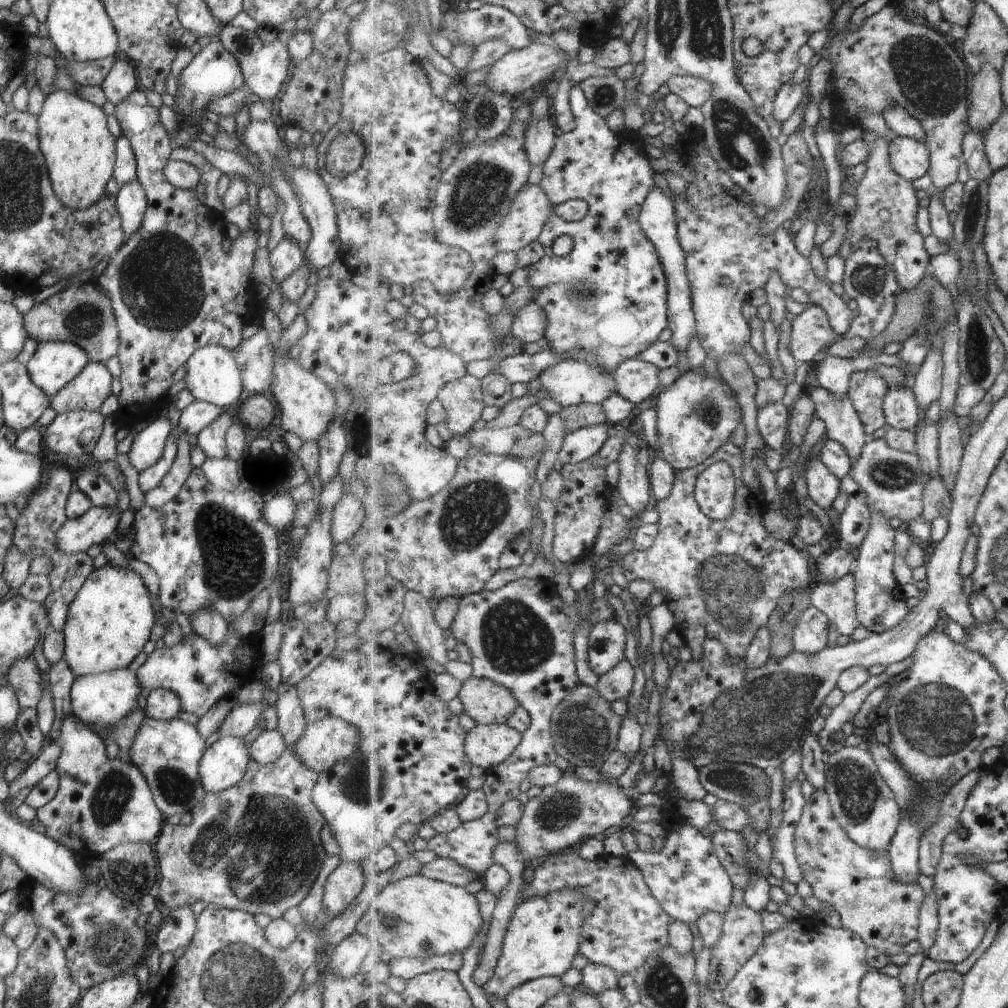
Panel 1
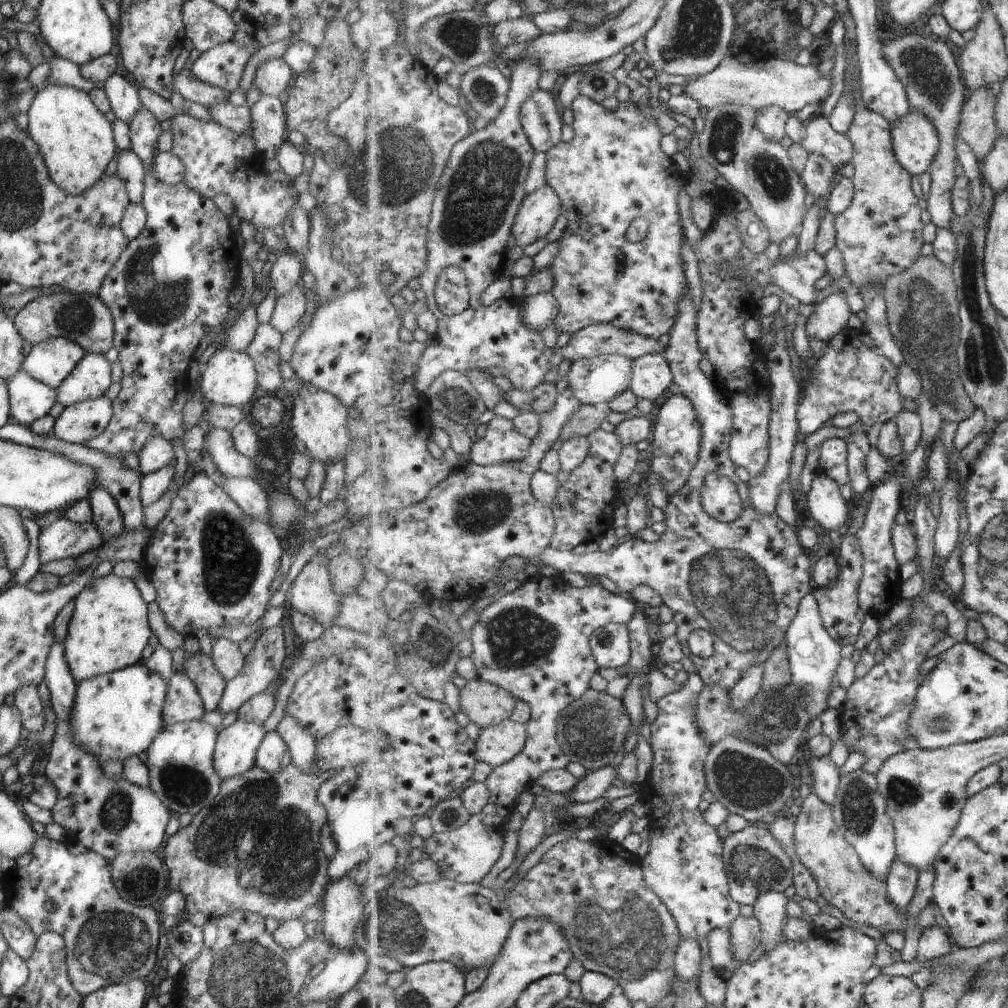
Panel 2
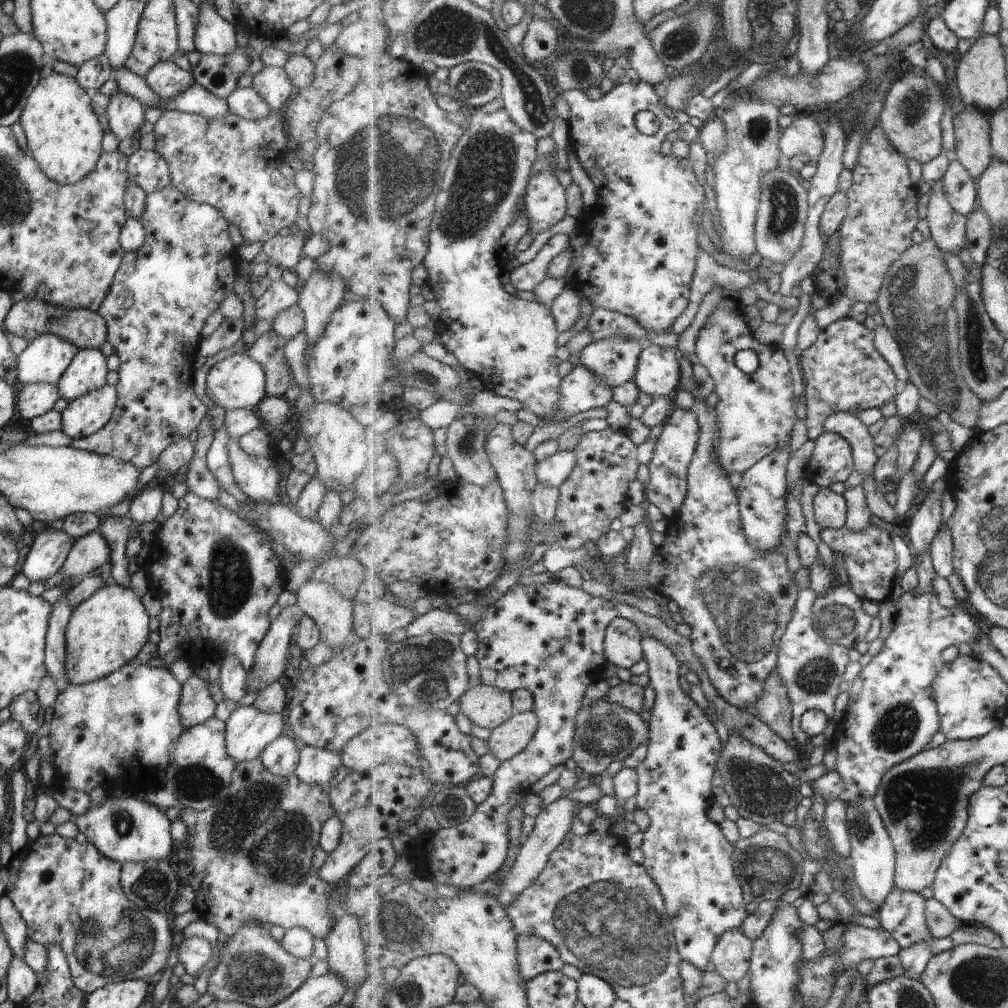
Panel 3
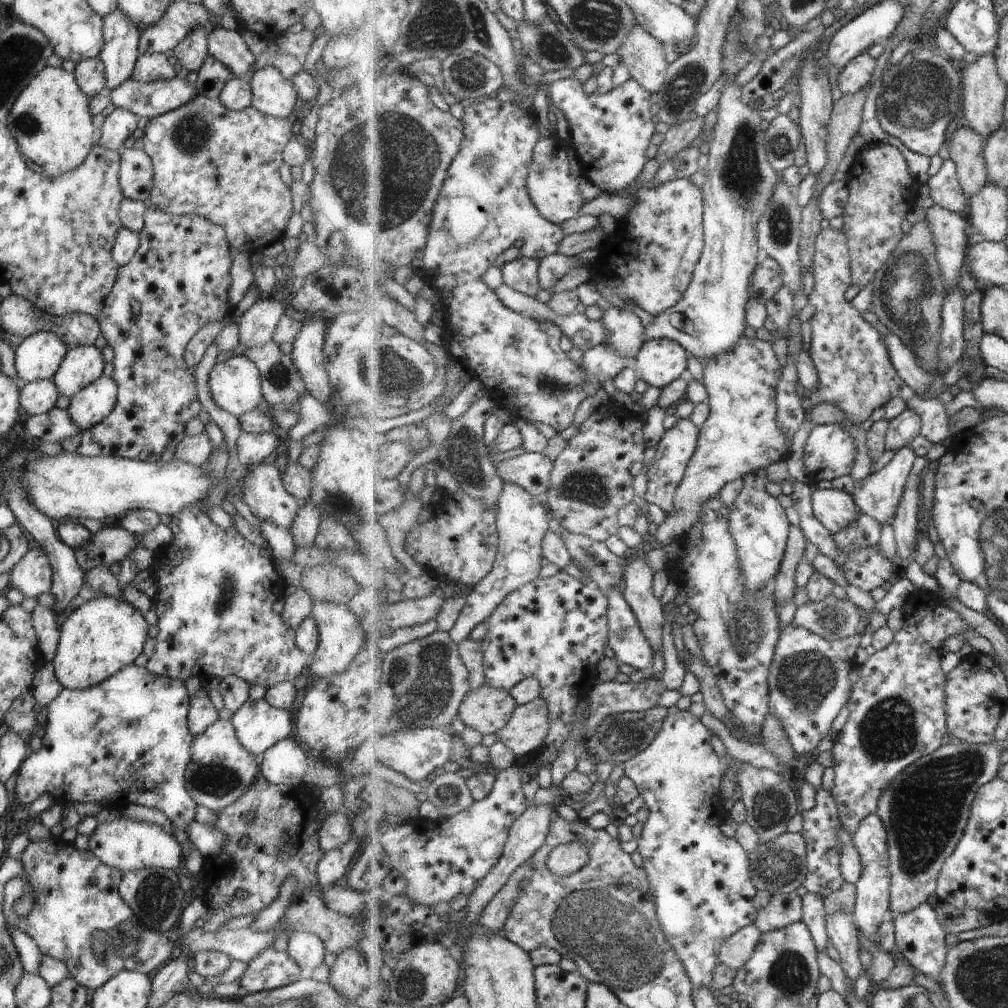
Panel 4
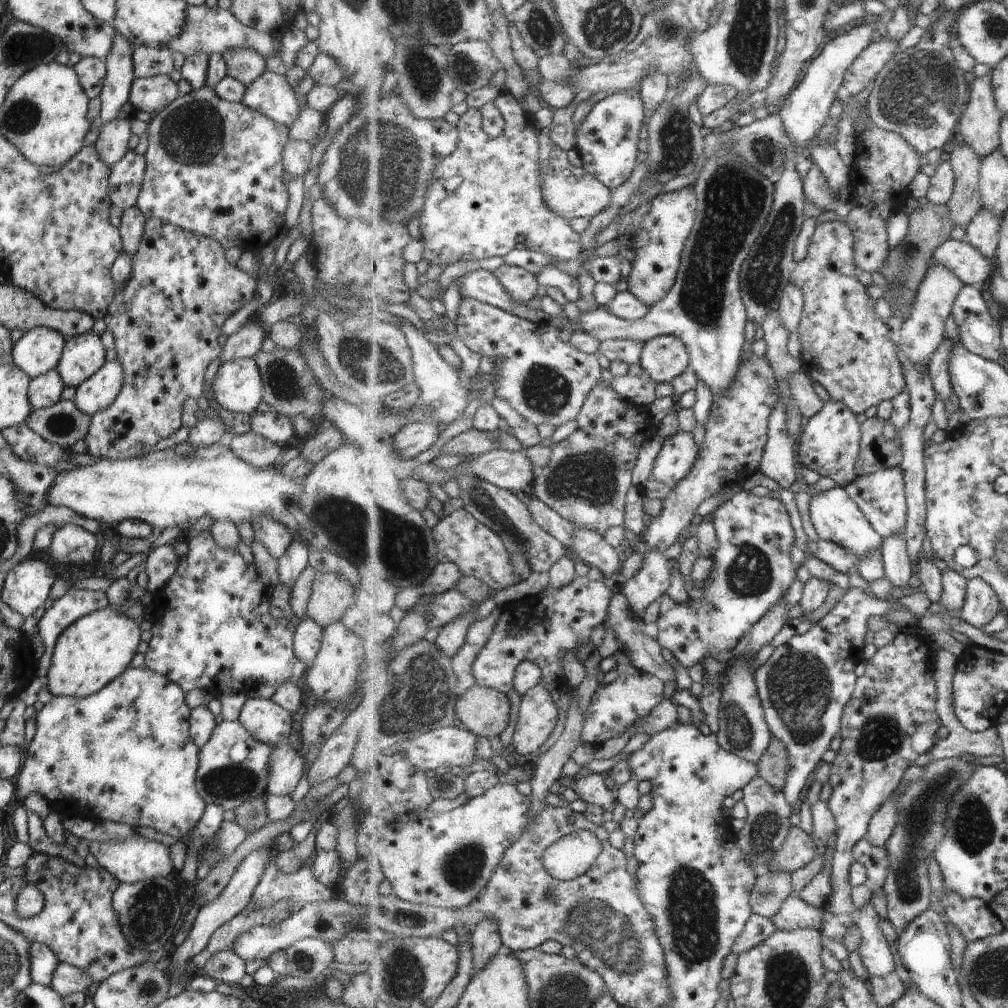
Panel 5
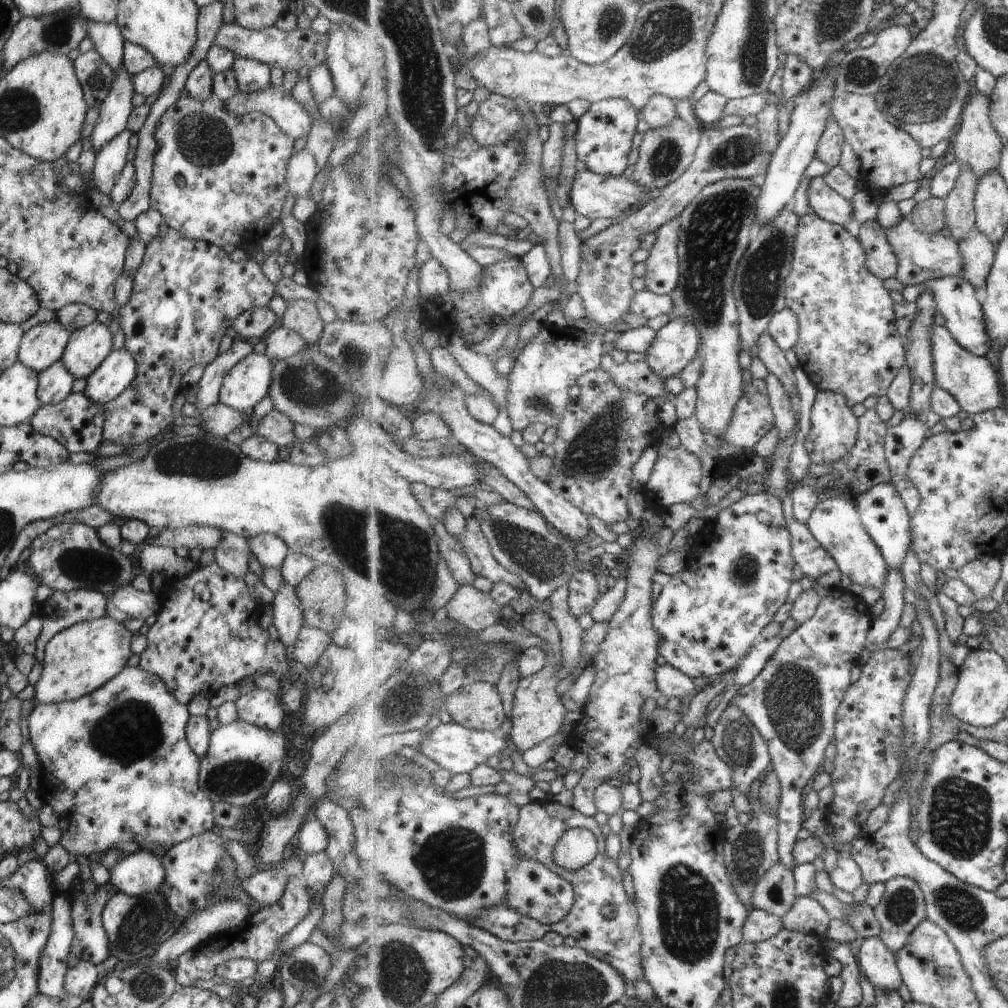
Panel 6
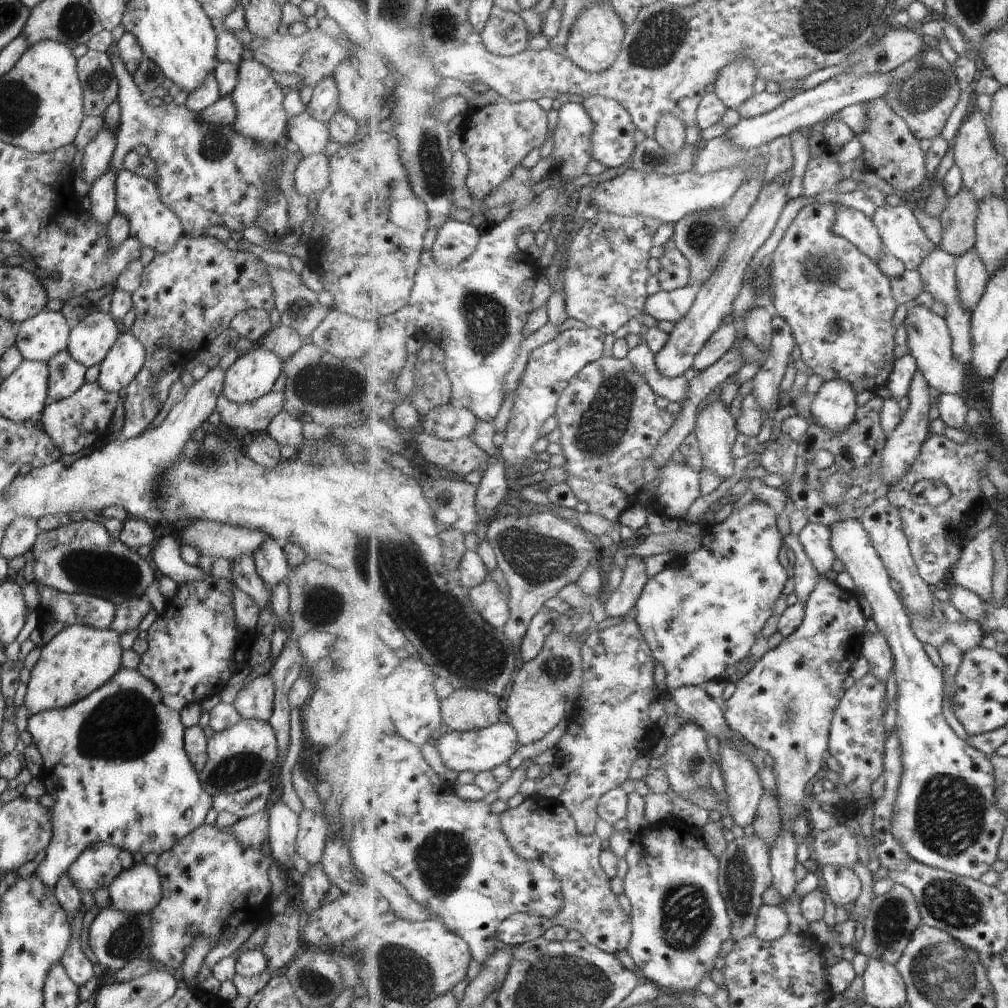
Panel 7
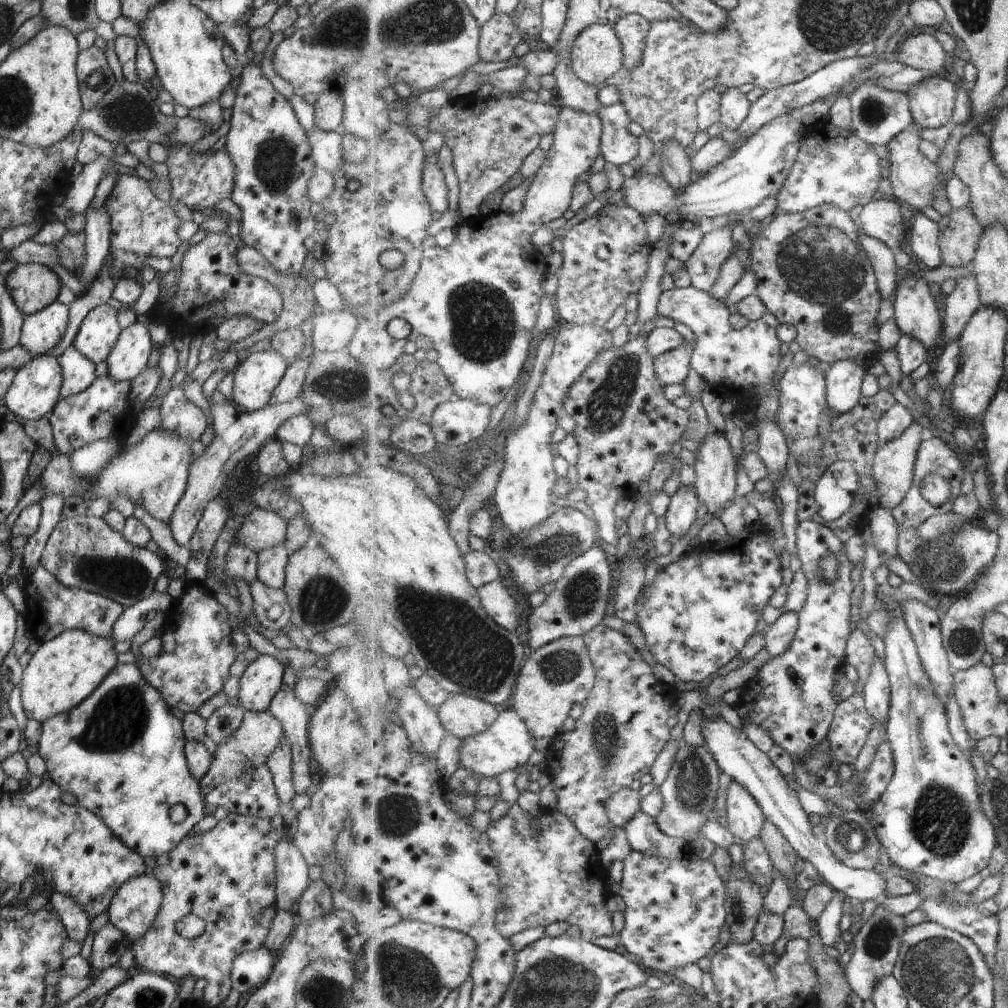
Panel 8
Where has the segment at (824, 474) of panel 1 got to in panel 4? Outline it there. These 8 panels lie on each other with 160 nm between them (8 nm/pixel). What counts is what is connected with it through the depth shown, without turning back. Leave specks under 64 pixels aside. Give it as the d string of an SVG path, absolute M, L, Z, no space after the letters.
M813 489L814 515L833 534L856 519L858 512L855 502L850 494L841 490Z

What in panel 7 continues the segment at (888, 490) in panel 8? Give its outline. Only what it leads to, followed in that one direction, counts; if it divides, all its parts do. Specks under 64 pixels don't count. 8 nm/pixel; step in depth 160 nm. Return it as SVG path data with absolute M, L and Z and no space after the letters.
M921 370L913 377L910 393L908 394L908 408L903 420L896 426L896 429L888 437L882 459L882 471L886 481L893 486L895 481L906 475L908 468L915 462L921 452L923 443L931 436L929 430L929 410L931 410L931 394L929 394L930 384Z

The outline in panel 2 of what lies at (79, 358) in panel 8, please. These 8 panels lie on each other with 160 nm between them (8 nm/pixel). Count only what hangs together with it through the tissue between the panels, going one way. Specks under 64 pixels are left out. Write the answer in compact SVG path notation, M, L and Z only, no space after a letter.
M19 369L6 378L11 419L28 426L47 414L55 403L56 390L31 378L27 371Z

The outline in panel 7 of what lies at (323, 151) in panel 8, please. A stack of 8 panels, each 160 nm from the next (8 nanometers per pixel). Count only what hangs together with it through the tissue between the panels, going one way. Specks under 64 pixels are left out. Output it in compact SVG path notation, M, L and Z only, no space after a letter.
M306 110L297 115L288 117L286 122L287 136L293 148L298 149L302 156L310 154L323 153L325 144L327 144L330 134L328 133L326 123L315 120Z

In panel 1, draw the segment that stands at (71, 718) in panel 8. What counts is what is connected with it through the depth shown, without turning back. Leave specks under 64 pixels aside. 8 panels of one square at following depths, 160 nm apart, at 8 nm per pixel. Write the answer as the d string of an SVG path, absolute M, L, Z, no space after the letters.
M113 669L107 672L79 675L69 691L71 714L82 724L97 724L101 726L117 725L118 720L130 710L142 704L143 688L138 685L135 672L127 669Z

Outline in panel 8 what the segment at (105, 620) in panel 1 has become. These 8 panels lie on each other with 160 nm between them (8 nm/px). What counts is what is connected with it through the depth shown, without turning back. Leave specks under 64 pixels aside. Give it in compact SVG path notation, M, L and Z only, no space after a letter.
M65 629L49 640L40 641L17 682L26 718L42 723L54 714L77 706L117 663L114 644L111 638L89 634L83 629Z

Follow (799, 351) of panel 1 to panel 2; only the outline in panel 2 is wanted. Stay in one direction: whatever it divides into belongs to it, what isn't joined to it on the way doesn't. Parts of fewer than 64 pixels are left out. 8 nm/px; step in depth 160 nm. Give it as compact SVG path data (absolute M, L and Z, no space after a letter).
M832 293L815 305L814 313L806 318L807 337L827 343L849 328L851 315L847 295Z

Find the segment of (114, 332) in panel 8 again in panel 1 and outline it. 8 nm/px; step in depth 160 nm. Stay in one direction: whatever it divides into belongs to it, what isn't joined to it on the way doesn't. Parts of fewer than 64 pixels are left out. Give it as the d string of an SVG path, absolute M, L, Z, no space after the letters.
M87 361L87 364L67 384L50 398L50 408L56 414L63 411L97 411L111 393L111 376L105 363Z

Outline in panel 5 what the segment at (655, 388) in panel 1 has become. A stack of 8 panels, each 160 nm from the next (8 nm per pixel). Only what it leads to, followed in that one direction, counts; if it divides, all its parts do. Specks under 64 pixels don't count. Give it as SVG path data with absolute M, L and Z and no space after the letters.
M663 335L644 344L639 364L655 383L668 383L691 369L690 360L680 338Z

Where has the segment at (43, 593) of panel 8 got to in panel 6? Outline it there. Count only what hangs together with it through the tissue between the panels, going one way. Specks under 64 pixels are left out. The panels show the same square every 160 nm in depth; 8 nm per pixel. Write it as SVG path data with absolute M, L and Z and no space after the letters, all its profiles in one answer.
M75 589L70 591L53 591L51 596L40 604L37 613L42 622L42 629L39 636L34 640L36 649L32 656L42 664L44 648L54 634L61 632L64 628L71 626L79 621L90 621L106 614L106 596L96 590Z

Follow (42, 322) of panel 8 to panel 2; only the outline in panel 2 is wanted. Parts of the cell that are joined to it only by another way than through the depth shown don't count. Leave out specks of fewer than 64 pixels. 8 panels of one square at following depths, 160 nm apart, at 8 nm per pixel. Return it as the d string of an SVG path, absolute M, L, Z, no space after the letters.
M51 337L32 344L20 368L31 378L55 389L85 353L76 342Z

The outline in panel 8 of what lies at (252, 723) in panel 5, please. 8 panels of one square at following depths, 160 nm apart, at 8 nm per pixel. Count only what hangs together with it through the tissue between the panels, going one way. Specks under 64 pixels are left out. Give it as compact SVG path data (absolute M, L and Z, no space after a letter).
M258 654L239 676L237 700L245 711L267 710L275 693L282 687L283 668L272 656Z

